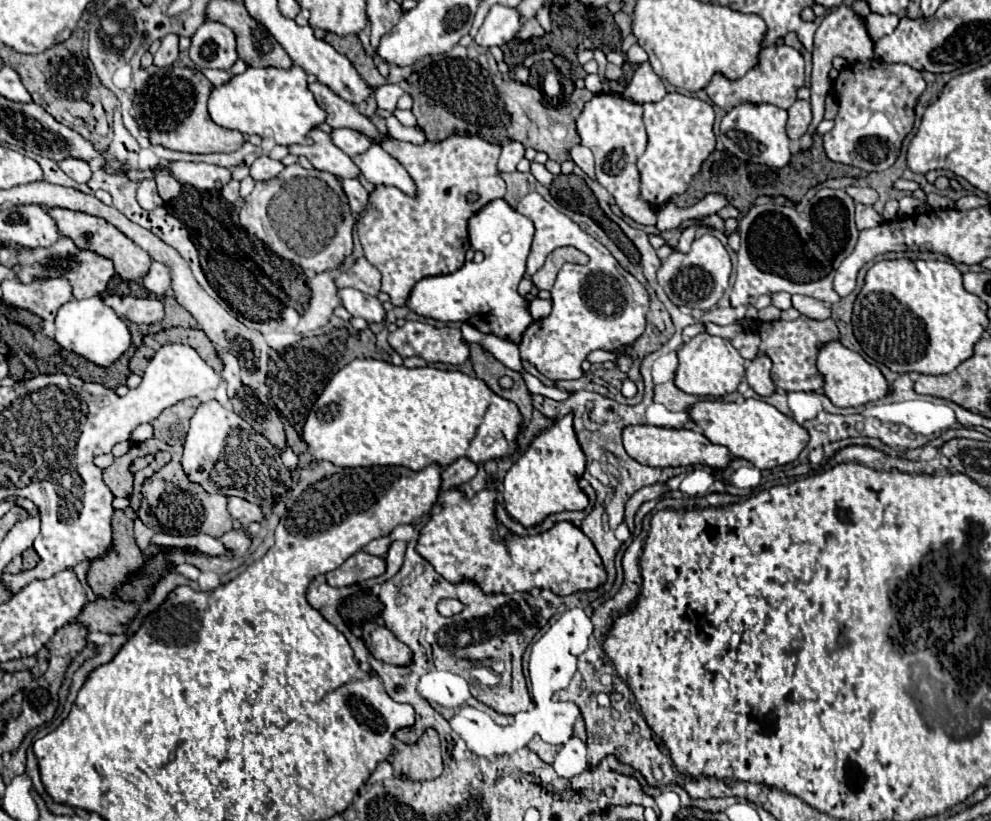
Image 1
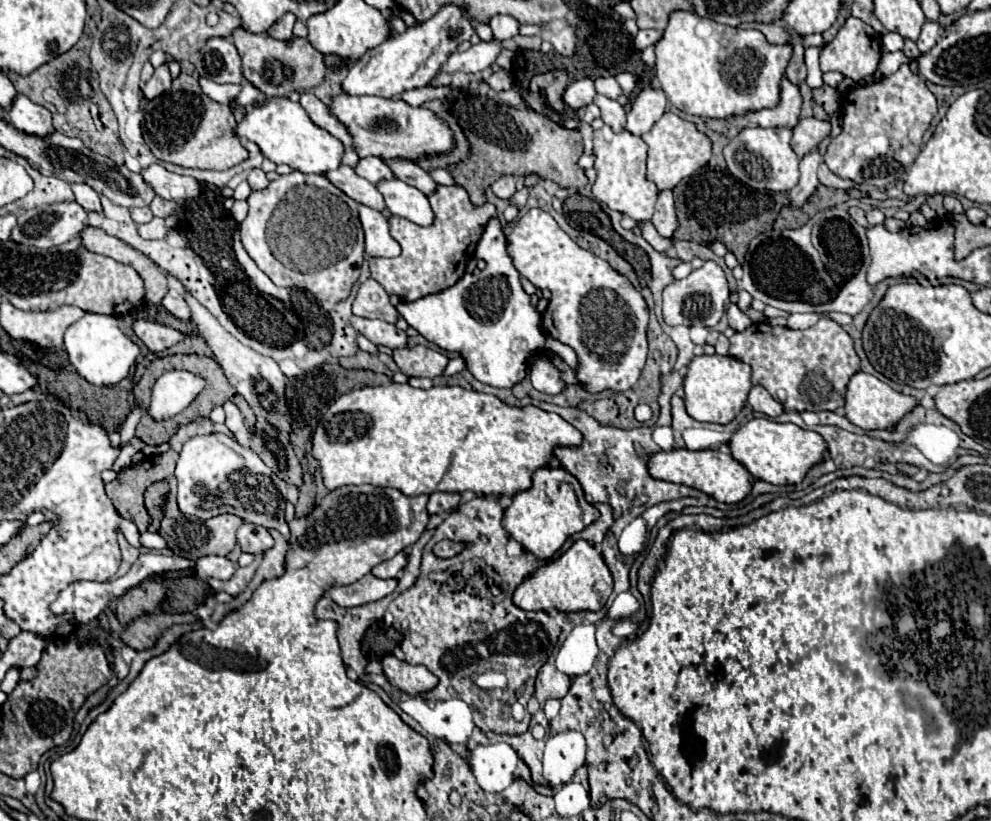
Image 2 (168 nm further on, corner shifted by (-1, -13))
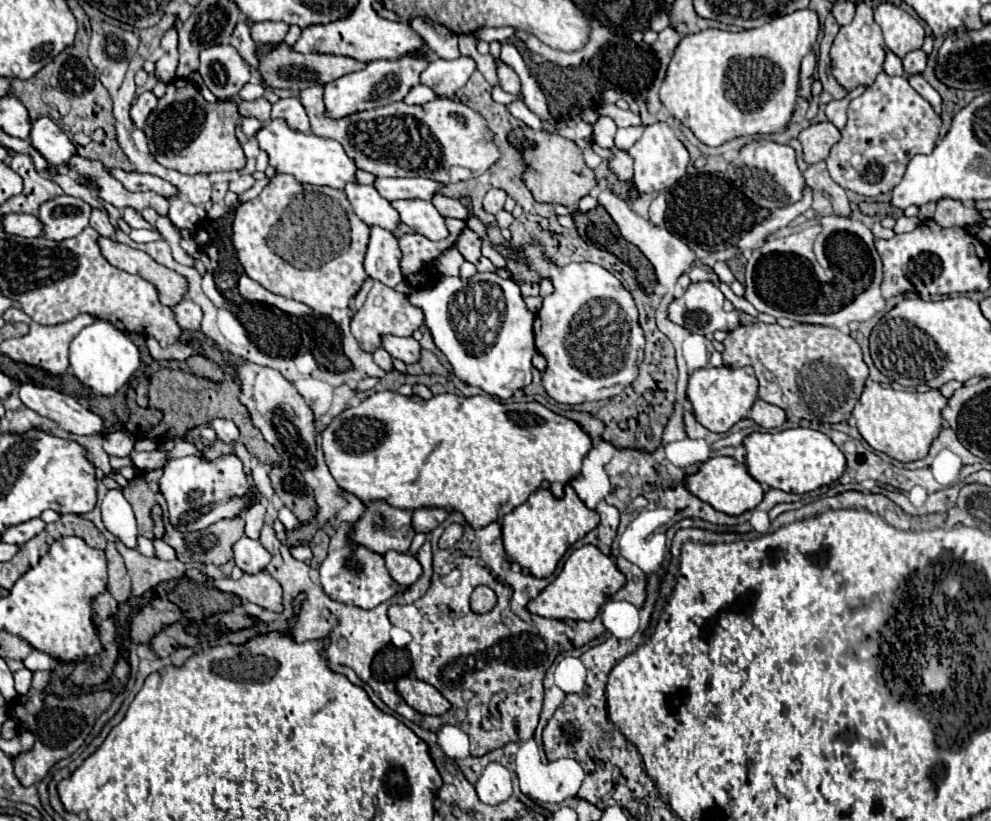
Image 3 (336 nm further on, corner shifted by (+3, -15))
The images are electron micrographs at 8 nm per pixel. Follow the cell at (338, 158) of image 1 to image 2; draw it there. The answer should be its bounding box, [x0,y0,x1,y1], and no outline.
[326,165,386,213]

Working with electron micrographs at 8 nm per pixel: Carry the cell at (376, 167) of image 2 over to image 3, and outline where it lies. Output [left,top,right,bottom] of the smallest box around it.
[374,177,440,201]

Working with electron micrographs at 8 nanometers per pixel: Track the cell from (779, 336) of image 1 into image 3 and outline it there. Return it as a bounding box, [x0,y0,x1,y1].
[724,325,868,423]

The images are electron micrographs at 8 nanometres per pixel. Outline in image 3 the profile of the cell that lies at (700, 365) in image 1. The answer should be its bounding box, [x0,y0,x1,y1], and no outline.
[686,367,756,433]

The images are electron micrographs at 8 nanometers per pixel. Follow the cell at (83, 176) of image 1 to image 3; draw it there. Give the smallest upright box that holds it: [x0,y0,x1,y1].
[90,209,112,237]

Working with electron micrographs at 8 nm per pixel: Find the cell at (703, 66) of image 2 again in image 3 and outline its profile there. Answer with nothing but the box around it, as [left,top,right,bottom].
[660,7,818,147]

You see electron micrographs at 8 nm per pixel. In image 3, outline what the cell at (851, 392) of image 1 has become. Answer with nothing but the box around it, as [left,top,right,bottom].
[852,379,946,463]

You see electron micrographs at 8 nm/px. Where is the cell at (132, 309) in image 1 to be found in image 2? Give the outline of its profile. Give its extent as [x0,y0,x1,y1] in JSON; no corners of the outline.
[134,319,184,353]

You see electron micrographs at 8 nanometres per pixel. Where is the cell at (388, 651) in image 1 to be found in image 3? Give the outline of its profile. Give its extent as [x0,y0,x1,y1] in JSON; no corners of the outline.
[396,675,450,715]

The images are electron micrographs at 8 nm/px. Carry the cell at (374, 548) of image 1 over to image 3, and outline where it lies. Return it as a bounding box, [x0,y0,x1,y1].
[384,551,422,587]

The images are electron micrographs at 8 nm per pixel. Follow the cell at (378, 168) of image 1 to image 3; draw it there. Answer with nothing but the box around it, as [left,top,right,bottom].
[390,199,448,241]

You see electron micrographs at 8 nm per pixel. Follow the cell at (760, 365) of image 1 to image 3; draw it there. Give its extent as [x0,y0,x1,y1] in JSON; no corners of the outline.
[750,399,786,429]

